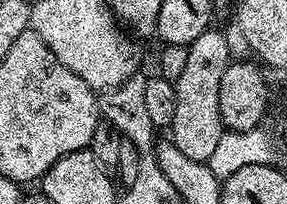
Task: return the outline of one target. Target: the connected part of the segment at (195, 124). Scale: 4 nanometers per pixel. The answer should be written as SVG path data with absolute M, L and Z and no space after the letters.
M210 29L195 37L188 49L185 68L175 84L175 121L171 138L183 157L208 163L223 130L219 117L219 81L223 81L223 73L231 62L229 41L223 32Z

